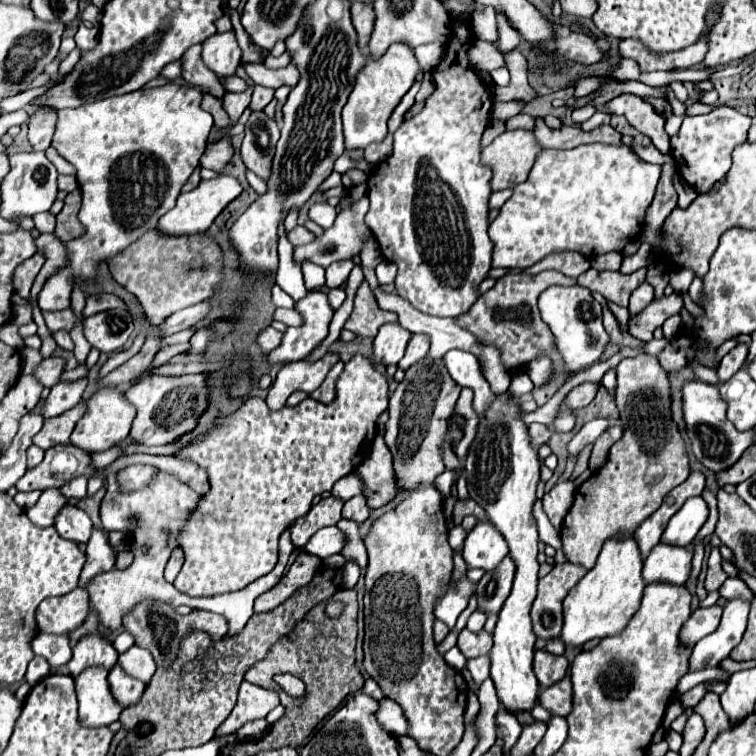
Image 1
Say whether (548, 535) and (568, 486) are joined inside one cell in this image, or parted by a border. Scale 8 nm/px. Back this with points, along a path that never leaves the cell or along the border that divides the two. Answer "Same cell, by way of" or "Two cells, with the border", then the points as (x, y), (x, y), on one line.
Two cells, with the border (542, 500), (543, 510), (546, 512), (548, 519), (550, 519), (550, 523), (552, 523), (552, 525), (556, 529), (560, 530)

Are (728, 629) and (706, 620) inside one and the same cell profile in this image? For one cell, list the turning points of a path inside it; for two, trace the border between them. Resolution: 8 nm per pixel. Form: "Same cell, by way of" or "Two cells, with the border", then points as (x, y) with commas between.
Two cells, with the border (691, 650), (704, 637), (716, 631), (721, 621), (722, 607)

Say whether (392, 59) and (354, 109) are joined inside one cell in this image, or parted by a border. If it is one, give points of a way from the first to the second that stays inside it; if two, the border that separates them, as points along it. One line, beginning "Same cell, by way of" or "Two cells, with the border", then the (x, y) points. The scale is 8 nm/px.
Same cell, by way of (371, 93)

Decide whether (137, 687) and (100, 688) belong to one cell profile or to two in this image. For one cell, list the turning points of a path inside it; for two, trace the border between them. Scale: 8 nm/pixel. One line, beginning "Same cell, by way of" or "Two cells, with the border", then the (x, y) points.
Two cells, with the border (109, 670), (108, 681), (110, 682), (112, 693), (114, 694), (114, 697), (118, 700), (118, 703), (122, 705), (123, 708)

